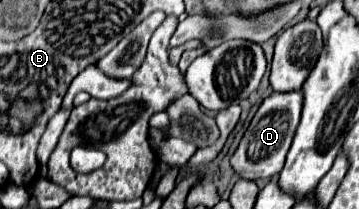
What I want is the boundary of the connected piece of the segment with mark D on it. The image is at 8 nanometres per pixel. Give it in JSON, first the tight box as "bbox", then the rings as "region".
{"bbox":[231,91,303,179],"region":[[[291,91],[291,93],[271,93],[261,107],[257,109],[251,125],[247,127],[237,151],[231,157],[231,167],[241,179],[269,179],[275,177],[283,165],[285,165],[285,155],[291,147],[299,115],[301,115],[301,105],[303,105],[303,93],[301,91]]]}

